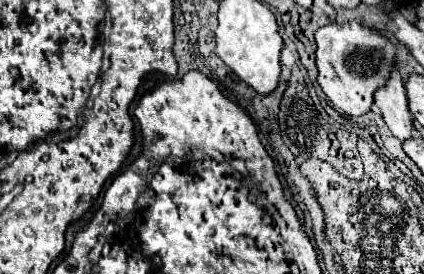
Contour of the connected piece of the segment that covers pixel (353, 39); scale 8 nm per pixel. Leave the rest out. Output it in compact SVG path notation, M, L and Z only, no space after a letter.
M326 24L316 30L318 84L332 106L346 116L362 116L372 106L374 92L388 80L396 62L396 48L378 32L358 24Z

